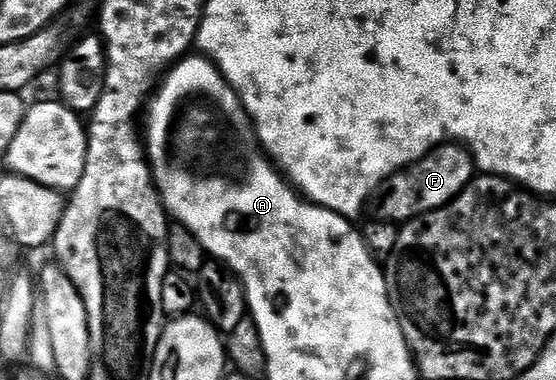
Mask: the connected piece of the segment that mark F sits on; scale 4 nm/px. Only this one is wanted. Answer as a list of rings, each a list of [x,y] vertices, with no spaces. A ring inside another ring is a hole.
[[[440,143],[438,147],[435,147],[425,157],[421,157],[406,171],[398,171],[396,175],[390,175],[371,195],[365,207],[366,214],[371,219],[380,219],[386,223],[405,224],[411,219],[421,217],[425,213],[433,213],[437,209],[449,205],[449,201],[457,198],[471,184],[472,179],[476,178],[476,175],[475,162],[471,160],[471,153],[466,147],[458,143]]]

